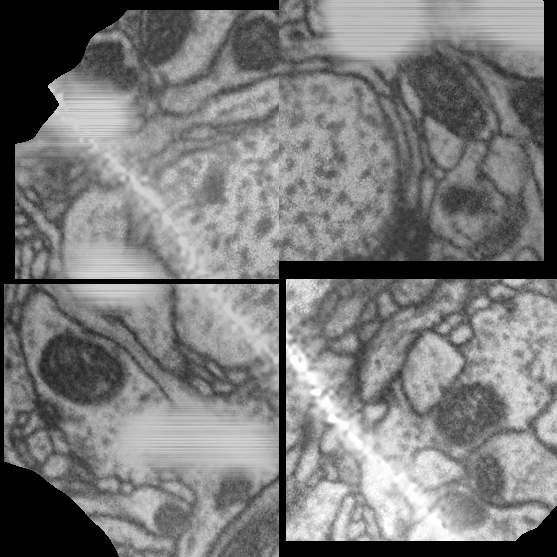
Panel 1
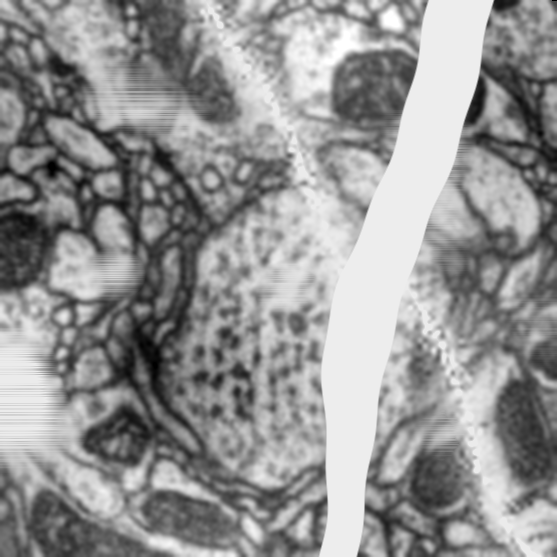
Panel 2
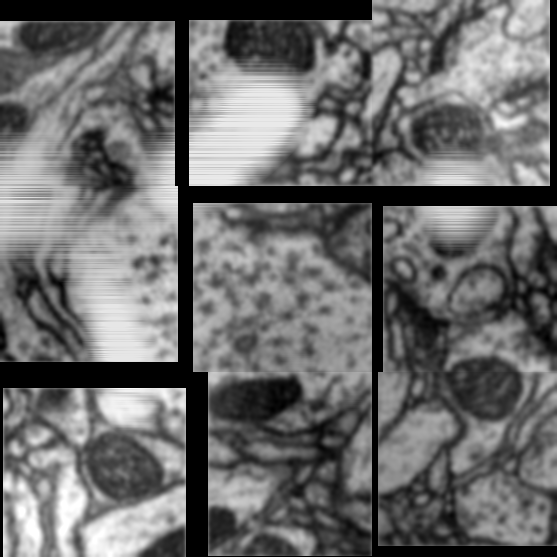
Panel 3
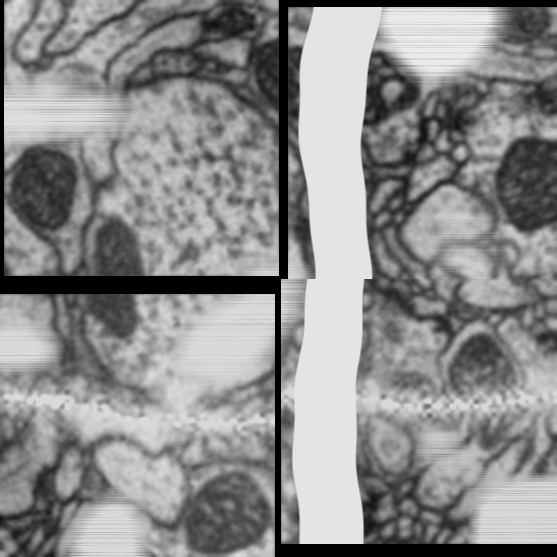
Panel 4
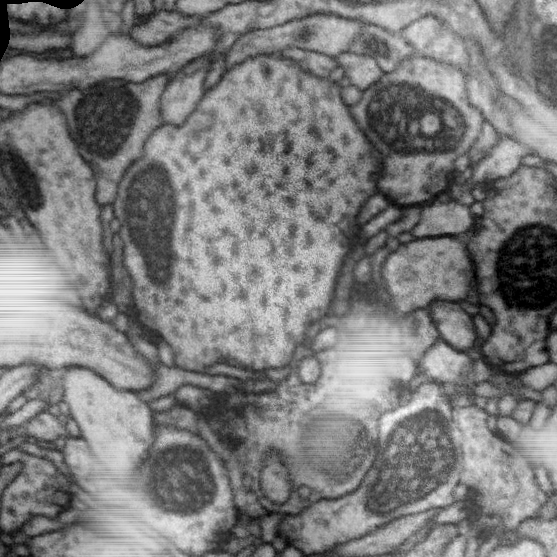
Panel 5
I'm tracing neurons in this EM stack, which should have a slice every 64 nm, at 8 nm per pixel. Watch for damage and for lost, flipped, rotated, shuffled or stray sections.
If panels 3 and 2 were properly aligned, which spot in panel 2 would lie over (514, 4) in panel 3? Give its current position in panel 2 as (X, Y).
(30, 0)

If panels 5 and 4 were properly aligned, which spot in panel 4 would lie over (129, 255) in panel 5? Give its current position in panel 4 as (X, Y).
(87, 324)

